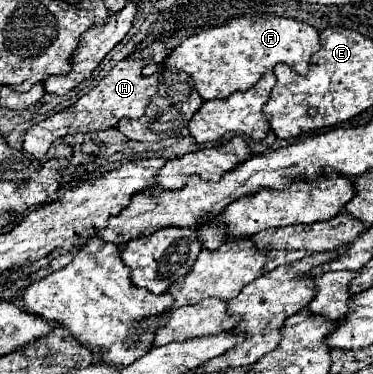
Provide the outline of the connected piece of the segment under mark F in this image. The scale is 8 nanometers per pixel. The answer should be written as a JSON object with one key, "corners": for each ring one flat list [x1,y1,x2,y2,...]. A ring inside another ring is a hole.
{"corners":[[236,18,224,26,186,38,170,52,168,62,164,64,192,76,198,94,204,100,214,100,252,88,266,70,272,70,280,62,306,74,310,58,318,52,318,46,318,32,310,24,290,18]]}

